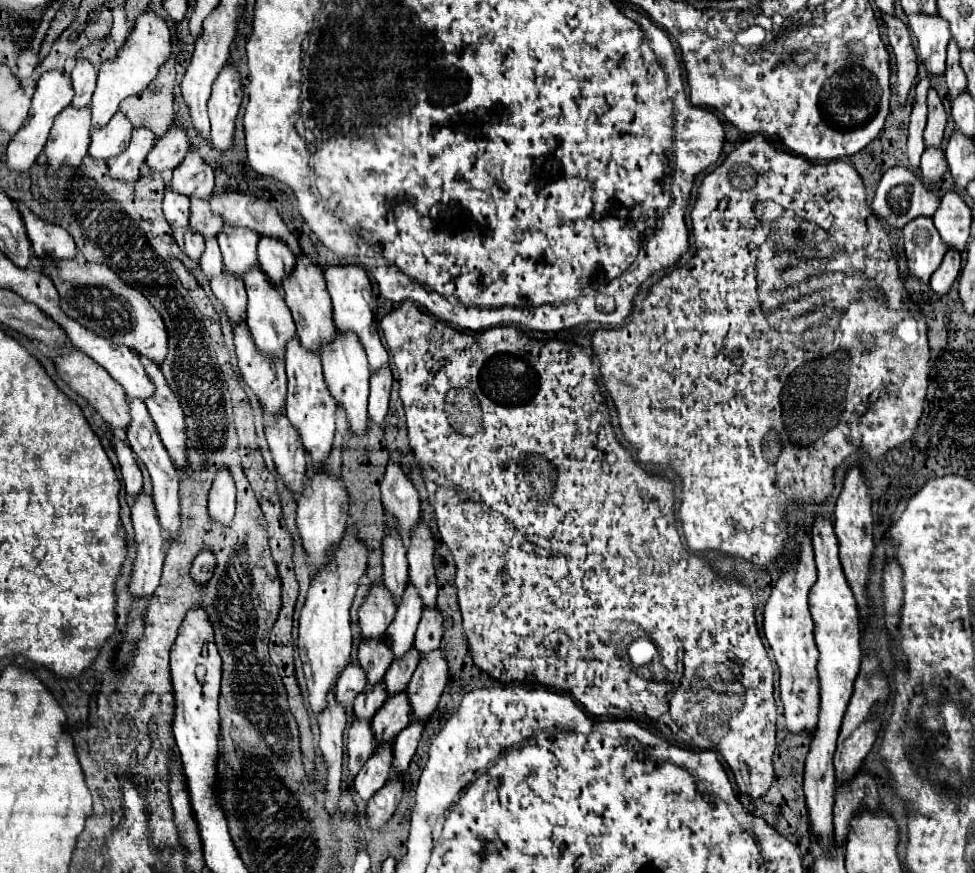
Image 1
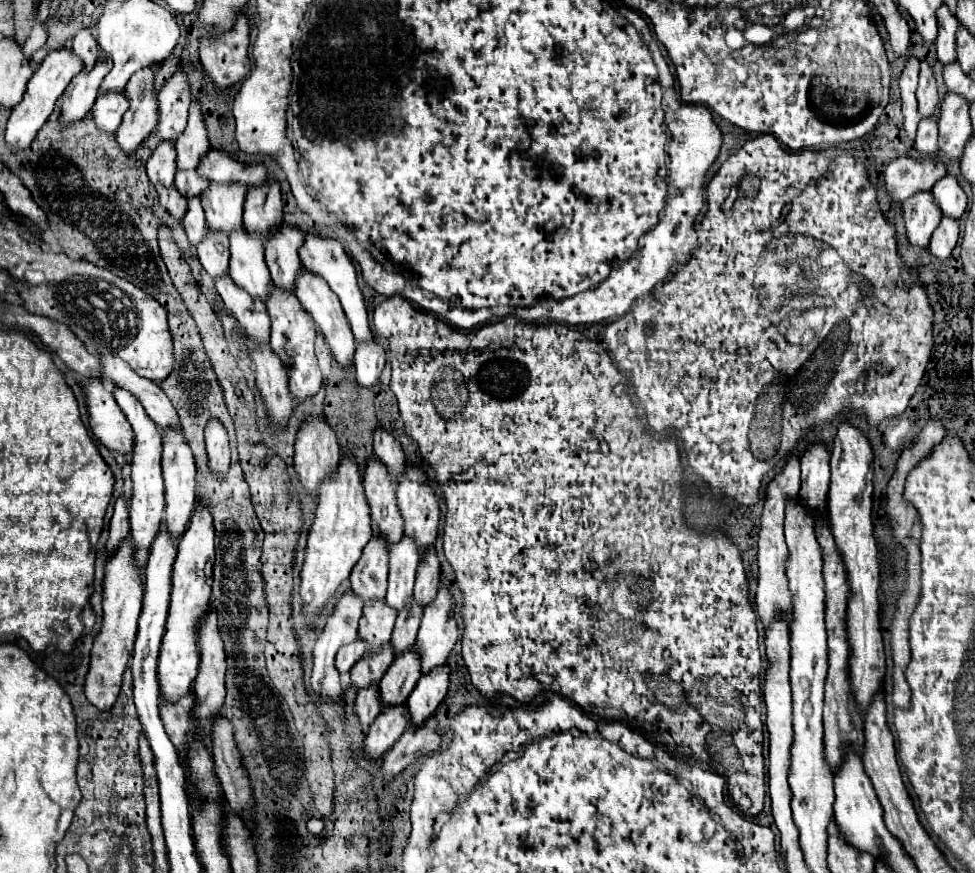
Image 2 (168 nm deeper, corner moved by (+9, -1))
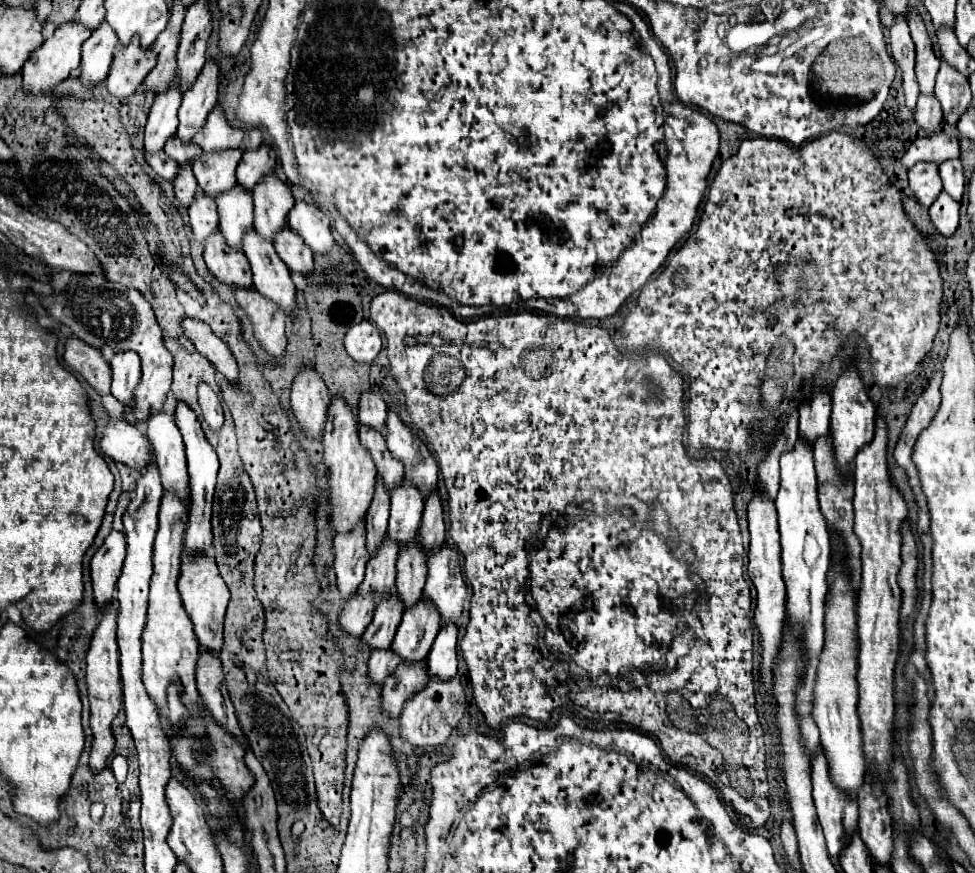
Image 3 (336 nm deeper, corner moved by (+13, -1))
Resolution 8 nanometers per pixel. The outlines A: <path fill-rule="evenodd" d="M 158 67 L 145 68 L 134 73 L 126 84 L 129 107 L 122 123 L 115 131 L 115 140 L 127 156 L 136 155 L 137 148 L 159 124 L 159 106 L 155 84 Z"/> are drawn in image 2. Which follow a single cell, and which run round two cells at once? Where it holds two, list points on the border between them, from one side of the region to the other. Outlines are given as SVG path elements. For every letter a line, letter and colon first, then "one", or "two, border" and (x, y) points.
A: one

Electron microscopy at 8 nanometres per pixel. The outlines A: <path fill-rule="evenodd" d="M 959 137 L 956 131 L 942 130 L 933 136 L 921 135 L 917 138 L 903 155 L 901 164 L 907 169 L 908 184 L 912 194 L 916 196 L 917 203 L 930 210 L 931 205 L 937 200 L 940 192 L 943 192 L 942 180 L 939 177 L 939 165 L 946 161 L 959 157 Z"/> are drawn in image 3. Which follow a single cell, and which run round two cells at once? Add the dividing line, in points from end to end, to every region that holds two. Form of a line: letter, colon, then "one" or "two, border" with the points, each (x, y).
A: two, border (938, 166), (934, 163), (917, 163), (907, 170)

